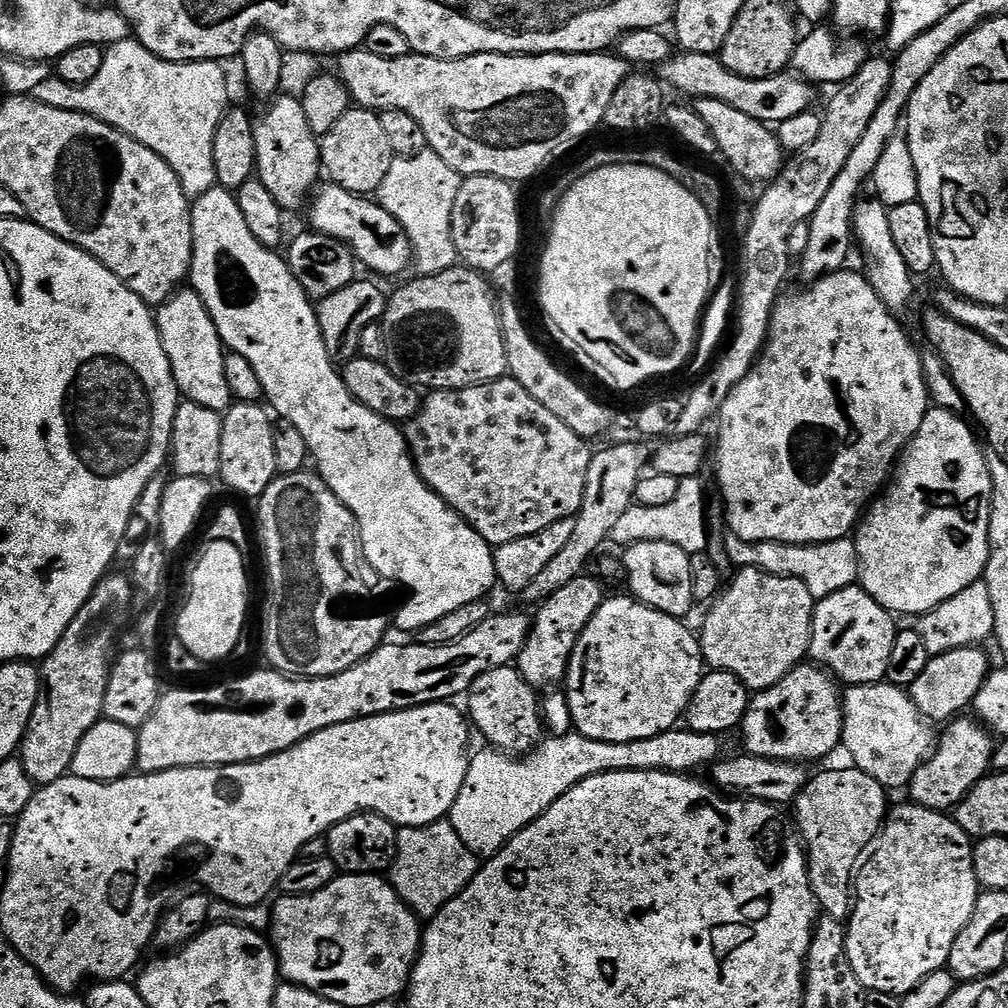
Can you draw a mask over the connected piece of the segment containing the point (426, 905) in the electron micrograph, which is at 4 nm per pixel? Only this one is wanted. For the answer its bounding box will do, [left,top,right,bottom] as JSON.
[390,818,481,922]

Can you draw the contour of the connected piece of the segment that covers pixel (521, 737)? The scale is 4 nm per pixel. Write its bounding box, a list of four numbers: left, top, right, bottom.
[466,667,545,754]

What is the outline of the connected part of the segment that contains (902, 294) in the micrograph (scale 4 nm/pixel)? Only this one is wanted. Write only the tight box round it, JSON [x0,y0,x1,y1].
[852,198,914,314]

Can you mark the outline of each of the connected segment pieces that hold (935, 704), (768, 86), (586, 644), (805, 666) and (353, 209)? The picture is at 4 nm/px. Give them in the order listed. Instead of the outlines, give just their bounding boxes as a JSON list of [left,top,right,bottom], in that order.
[[910,646,990,722],[662,51,814,126],[566,595,706,742],[743,662,844,762],[307,182,414,276]]

